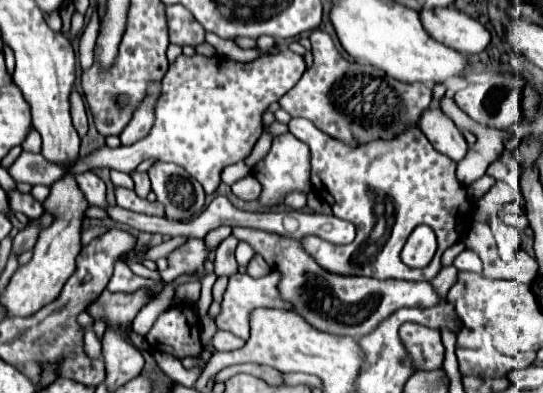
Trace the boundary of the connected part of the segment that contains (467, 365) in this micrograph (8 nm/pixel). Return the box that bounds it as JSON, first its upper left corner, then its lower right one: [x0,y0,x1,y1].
[457,347,519,377]

